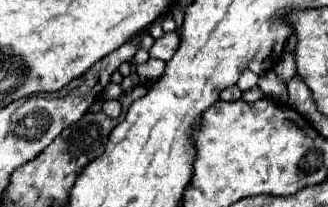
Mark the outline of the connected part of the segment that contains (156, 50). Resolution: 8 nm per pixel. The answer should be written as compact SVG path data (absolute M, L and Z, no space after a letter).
M173 31L173 33L165 33L161 39L157 39L153 43L153 47L149 49L149 55L155 57L155 59L161 59L161 61L169 61L175 51L179 49L179 33Z

